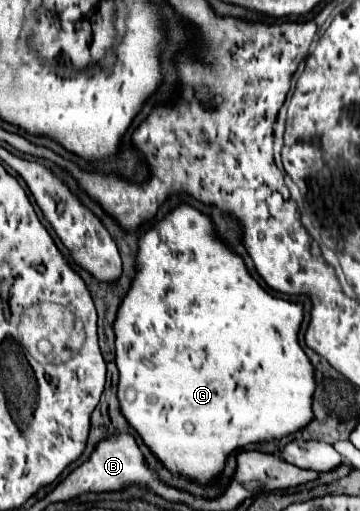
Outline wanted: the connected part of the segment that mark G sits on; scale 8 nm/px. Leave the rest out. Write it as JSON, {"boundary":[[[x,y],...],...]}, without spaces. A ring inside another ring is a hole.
{"boundary":[[[181,203],[165,219],[157,221],[153,227],[145,231],[139,239],[139,255],[135,277],[129,285],[127,295],[123,297],[117,317],[113,323],[115,331],[115,363],[119,367],[119,385],[117,385],[117,399],[121,407],[121,415],[133,427],[149,451],[175,475],[185,475],[197,485],[209,485],[217,481],[225,469],[227,457],[245,445],[251,443],[267,443],[267,441],[281,441],[283,437],[301,431],[313,421],[313,393],[315,393],[315,369],[299,347],[299,329],[303,323],[303,303],[287,301],[281,297],[273,297],[267,293],[257,279],[253,279],[247,271],[243,257],[239,257],[223,239],[217,237],[213,219],[203,215],[199,209]]]}

